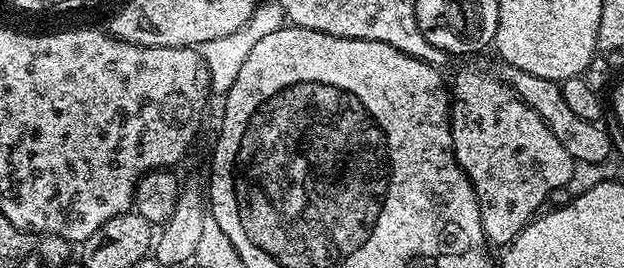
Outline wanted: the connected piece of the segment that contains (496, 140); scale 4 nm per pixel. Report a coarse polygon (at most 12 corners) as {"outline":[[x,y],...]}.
{"outline":[[497,75],[452,80],[454,157],[491,245],[572,178],[560,138]]}

